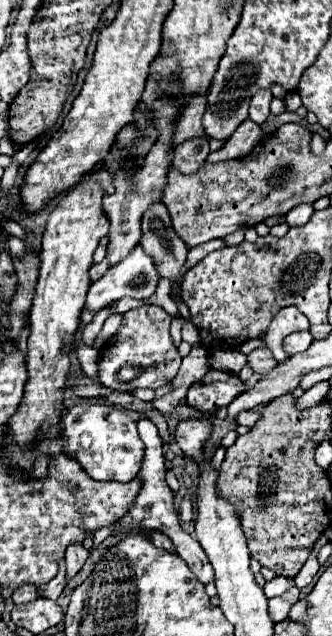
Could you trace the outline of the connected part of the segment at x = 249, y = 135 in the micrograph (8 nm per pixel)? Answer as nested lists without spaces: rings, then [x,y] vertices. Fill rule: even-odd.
[[[245,120],[233,132],[233,136],[227,140],[227,144],[221,150],[211,152],[206,161],[209,163],[217,163],[221,162],[221,160],[227,160],[227,158],[247,156],[257,146],[259,140],[261,140],[261,126],[255,124],[253,120]]]

